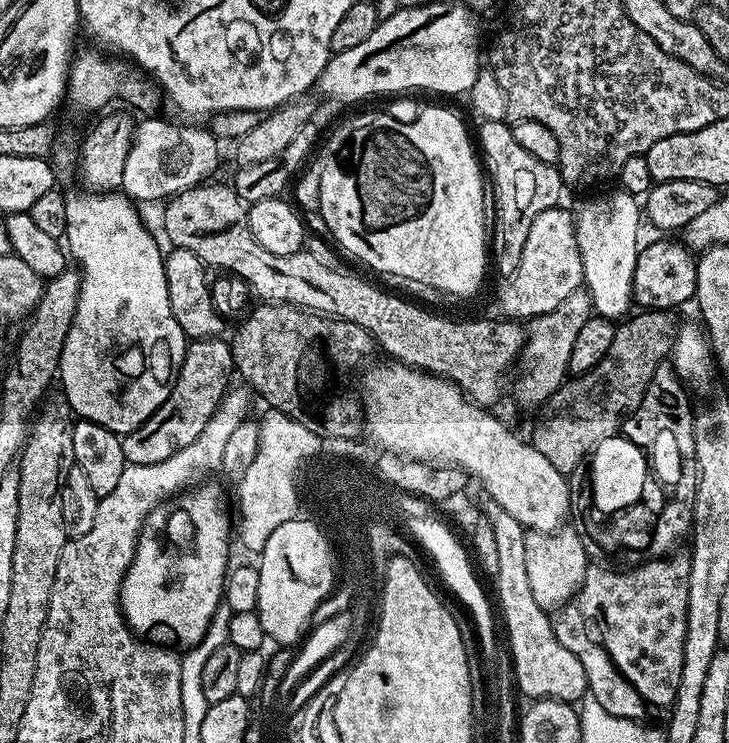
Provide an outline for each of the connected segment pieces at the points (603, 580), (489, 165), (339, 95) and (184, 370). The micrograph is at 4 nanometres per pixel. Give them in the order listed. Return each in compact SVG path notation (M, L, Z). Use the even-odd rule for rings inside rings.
M676 555L637 563L629 572L589 567L580 589L551 613L556 640L586 670L588 692L618 718L663 721L678 694L686 646L690 555Z
M486 120L479 125L480 140L478 136L478 148L482 153L482 164L490 177L490 188L496 191L496 221L490 224L490 248L500 255L500 268L504 274L511 274L518 266L522 258L522 246L526 246L526 238L530 234L530 226L542 210L550 210L561 203L560 188L560 169L556 164L538 162L534 154L530 154L525 148L514 139L511 127L504 120Z
M426 2L417 8L401 7L395 14L394 18L386 18L380 21L380 25L374 30L374 34L370 34L370 38L366 38L366 42L362 42L359 46L354 46L354 50L342 50L328 57L328 65L322 70L318 81L318 89L324 96L329 96L332 100L341 100L344 104L352 104L355 100L368 100L371 96L384 96L387 92L408 92L411 88L417 88L420 92L441 92L444 96L456 96L459 92L464 94L471 93L474 86L474 78L478 78L478 74L482 70L482 52L480 56L480 28L476 25L477 18L471 8L468 8L463 2L457 4L432 4Z
M211 336L201 340L191 341L184 349L184 357L180 363L180 371L172 392L132 432L122 436L122 454L125 461L138 466L154 466L154 462L166 462L170 454L178 454L178 450L186 450L190 442L194 442L206 430L206 422L212 420L212 415L224 400L225 392L229 391L234 380L234 365L232 363L232 345L220 336Z

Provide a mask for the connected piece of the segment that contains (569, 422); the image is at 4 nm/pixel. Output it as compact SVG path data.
M655 310L637 313L617 327L606 358L594 370L565 379L561 388L539 409L540 421L530 435L530 442L560 472L571 474L592 456L603 439L621 431L625 420L639 408L658 366L672 355L678 327L678 320L672 317L675 315L671 311Z

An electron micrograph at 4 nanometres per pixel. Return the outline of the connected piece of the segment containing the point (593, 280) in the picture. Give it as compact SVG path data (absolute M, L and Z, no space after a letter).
M623 190L604 192L593 200L588 200L580 209L575 209L576 237L578 238L578 254L582 254L583 287L592 299L595 315L604 316L613 322L629 315L628 307L633 307L632 283L634 282L634 266L636 256L640 253L640 220L642 224L642 204L637 197Z

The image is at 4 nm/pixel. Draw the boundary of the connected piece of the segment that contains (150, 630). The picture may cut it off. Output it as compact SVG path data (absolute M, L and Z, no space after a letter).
M193 491L191 494L188 494L193 494L193 496L185 495L183 499L179 501L179 503L181 502L180 508L174 509L173 512L166 513L165 516L162 514L163 511L160 510L153 510L153 512L150 513L144 525L144 529L140 532L140 539L136 542L136 556L132 560L132 565L129 566L123 582L120 584L120 610L124 613L124 621L128 624L128 627L131 628L137 636L151 643L161 646L179 646L184 650L193 648L206 634L206 630L210 626L214 614L222 606L224 582L230 571L230 563L228 564L228 516L220 509L220 496L216 492L195 492L196 491Z

